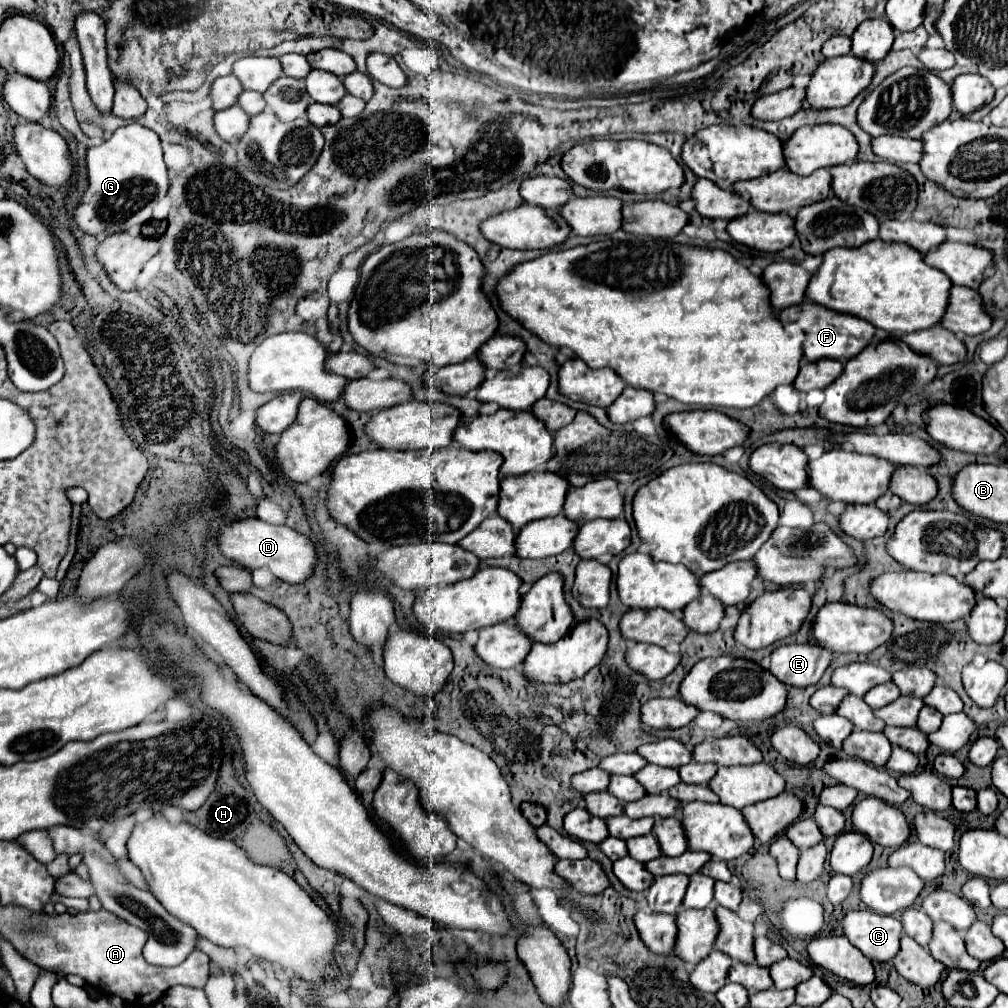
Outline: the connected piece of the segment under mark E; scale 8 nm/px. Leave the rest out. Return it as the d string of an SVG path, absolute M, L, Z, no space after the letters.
M782 644L770 654L768 672L786 686L816 684L832 660L832 652L810 644Z

